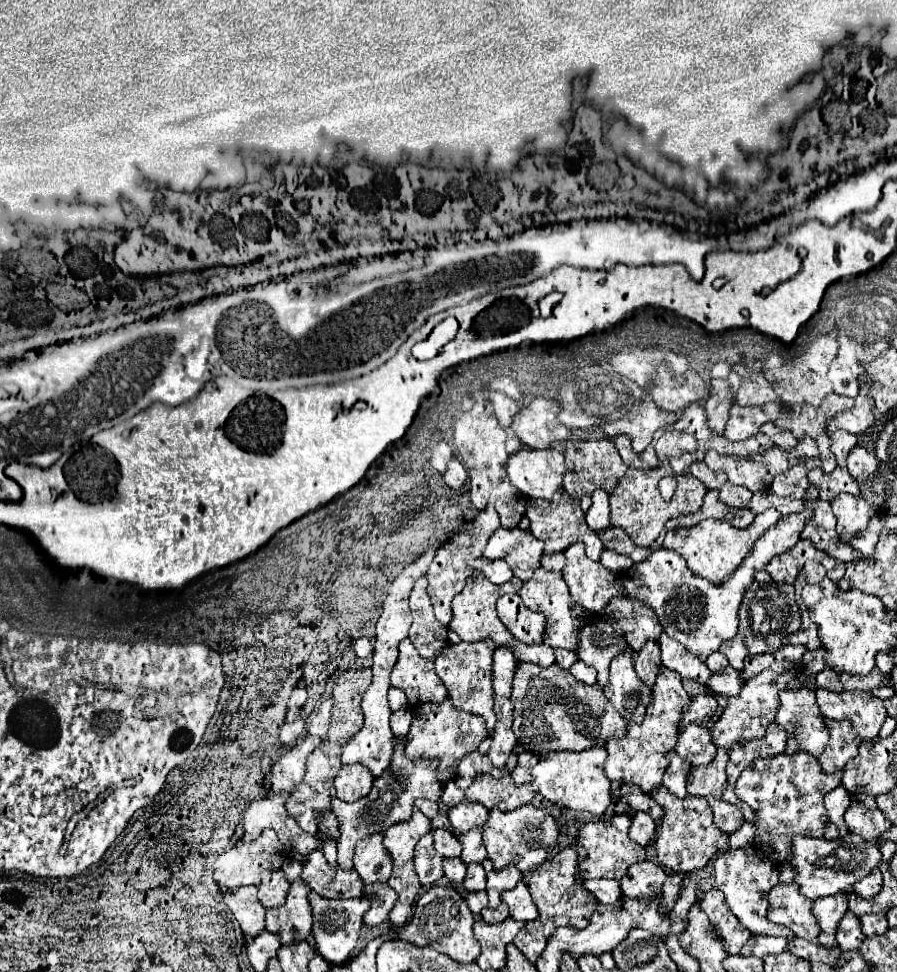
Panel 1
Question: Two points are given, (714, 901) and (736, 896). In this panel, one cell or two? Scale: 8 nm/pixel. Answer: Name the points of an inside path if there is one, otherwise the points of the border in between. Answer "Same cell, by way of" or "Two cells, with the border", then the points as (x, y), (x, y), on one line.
Two cells, with the border (717, 888), (724, 893), (727, 905), (735, 914), (735, 917), (752, 934)

